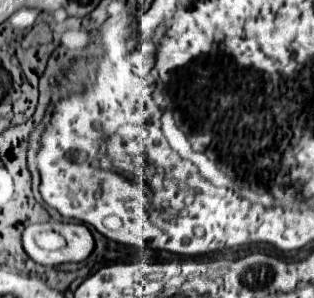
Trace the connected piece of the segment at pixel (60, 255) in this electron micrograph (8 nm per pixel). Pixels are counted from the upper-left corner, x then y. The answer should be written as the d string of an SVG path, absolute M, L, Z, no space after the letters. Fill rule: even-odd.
M44 223L40 231L54 231L66 239L66 245L56 251L44 251L36 245L34 233L24 233L24 249L26 253L40 265L60 265L60 263L76 263L84 261L94 249L94 237L82 223Z

